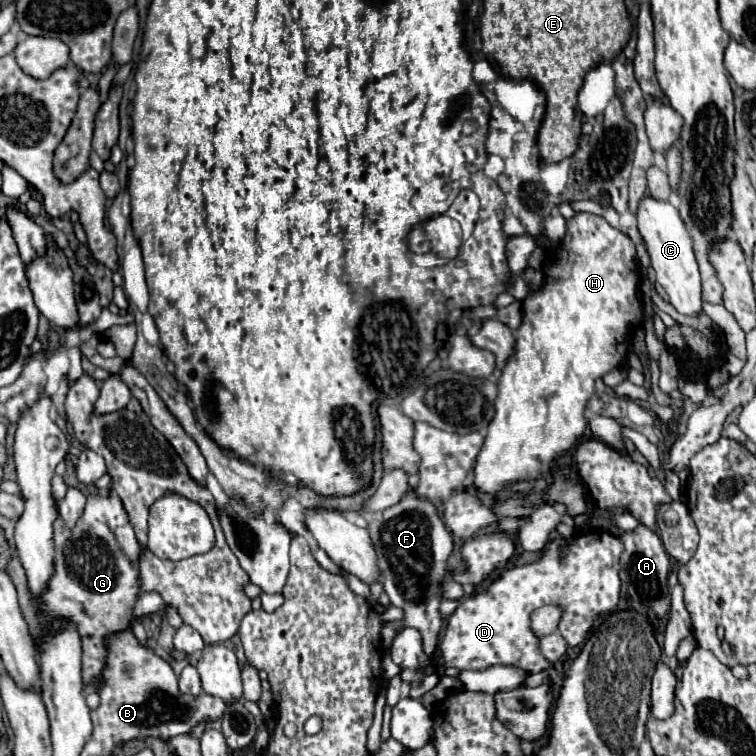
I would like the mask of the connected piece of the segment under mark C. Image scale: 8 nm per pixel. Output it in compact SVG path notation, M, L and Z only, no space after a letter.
M644 196L638 204L638 232L644 240L644 246L650 254L652 268L656 272L656 282L668 292L670 304L680 314L702 314L702 298L700 298L700 272L692 250L692 240L688 236L688 230L678 214L678 210L666 202L656 200L652 196Z

